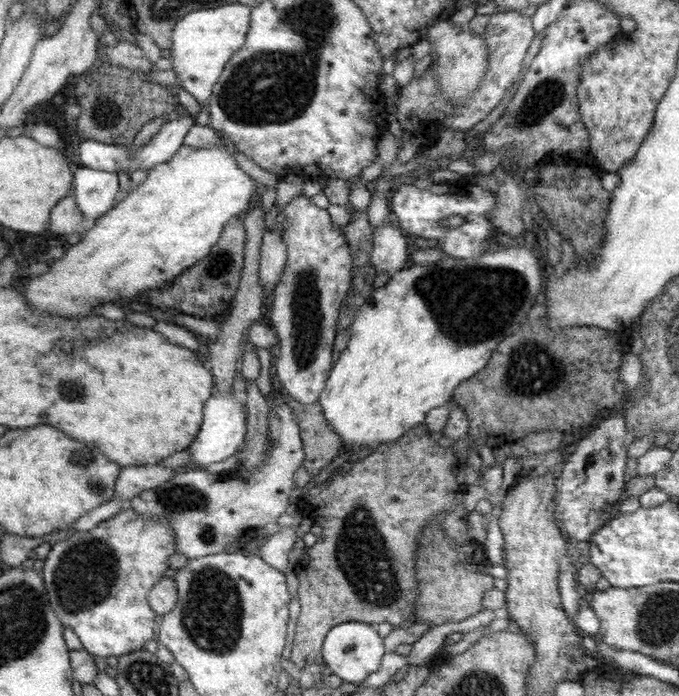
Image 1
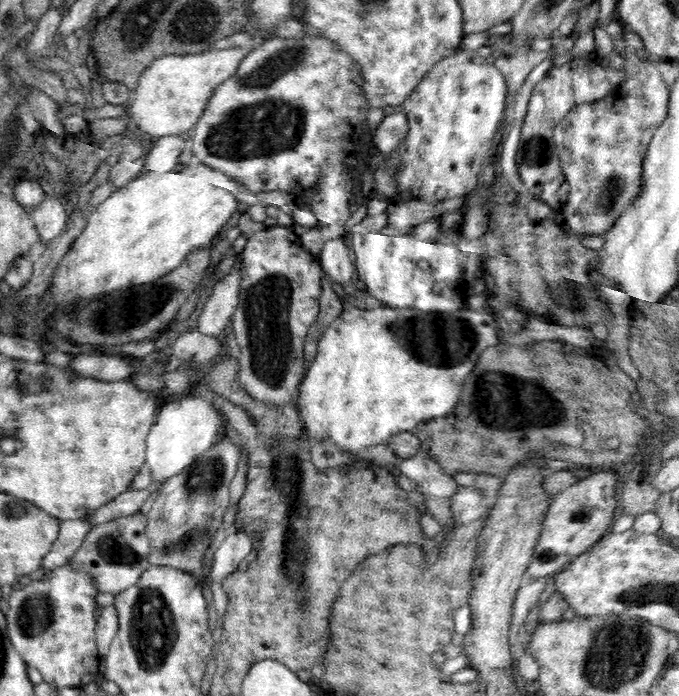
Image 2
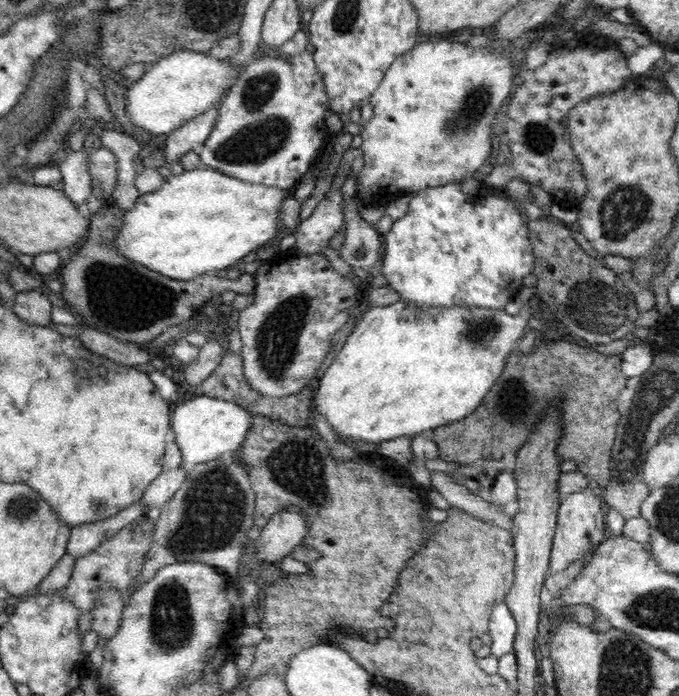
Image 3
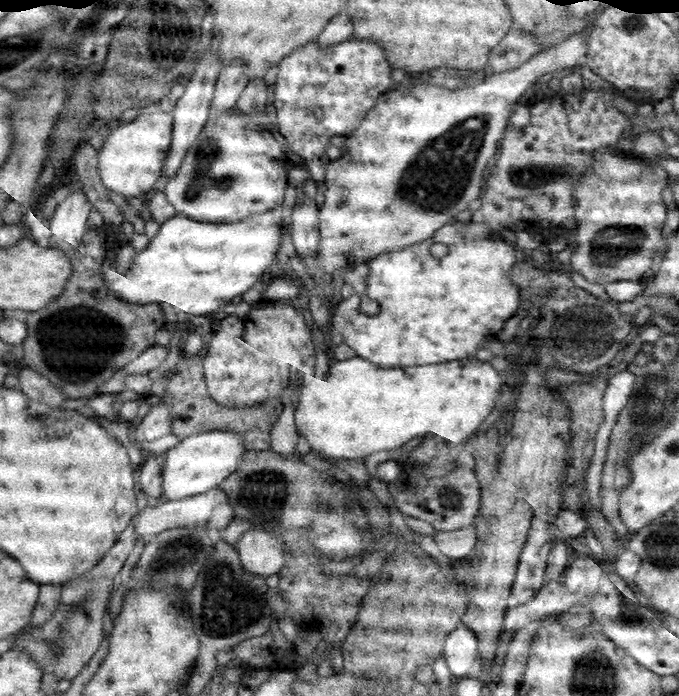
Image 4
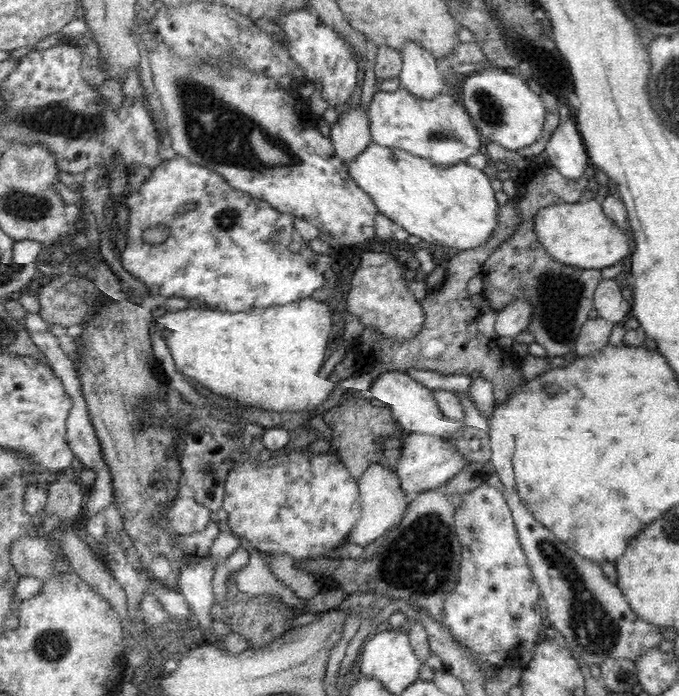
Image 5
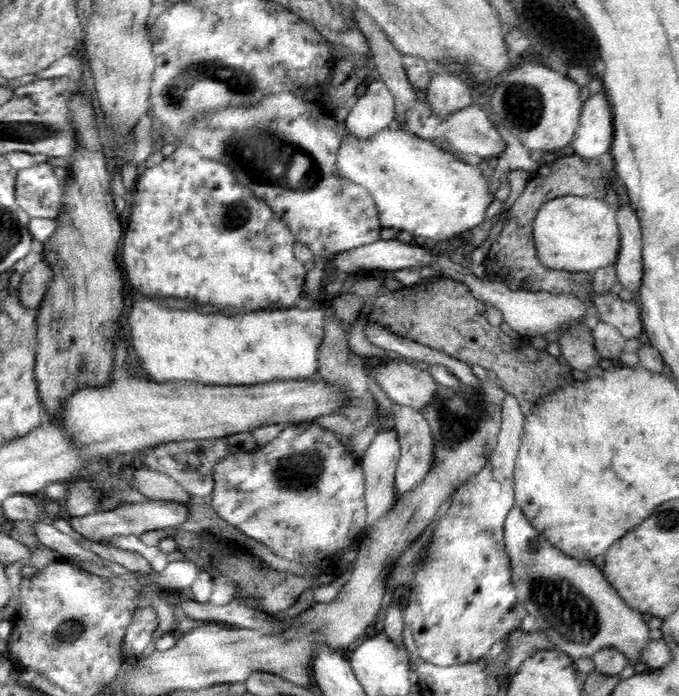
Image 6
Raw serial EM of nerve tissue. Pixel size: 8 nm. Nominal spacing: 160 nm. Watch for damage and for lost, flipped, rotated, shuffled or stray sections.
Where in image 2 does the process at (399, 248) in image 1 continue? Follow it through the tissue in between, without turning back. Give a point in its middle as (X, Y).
(335, 262)

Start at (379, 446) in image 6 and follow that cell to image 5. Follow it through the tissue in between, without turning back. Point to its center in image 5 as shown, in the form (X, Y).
(383, 505)

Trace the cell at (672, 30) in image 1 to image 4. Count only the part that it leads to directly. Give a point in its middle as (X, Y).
(618, 208)

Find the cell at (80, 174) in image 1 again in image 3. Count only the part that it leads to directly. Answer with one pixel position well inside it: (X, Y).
(75, 168)

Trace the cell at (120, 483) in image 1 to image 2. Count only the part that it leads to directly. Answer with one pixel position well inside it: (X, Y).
(130, 502)

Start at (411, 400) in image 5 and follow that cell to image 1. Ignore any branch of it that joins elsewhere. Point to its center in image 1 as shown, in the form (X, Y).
(225, 418)

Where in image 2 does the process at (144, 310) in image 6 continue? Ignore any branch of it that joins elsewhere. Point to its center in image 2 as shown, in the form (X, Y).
(378, 370)

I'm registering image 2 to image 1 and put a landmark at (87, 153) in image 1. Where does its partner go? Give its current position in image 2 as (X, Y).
(30, 196)

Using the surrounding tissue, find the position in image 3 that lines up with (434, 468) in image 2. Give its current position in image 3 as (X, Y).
(453, 474)

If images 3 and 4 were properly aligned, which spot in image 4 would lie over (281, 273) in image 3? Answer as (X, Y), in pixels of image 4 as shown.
(259, 317)

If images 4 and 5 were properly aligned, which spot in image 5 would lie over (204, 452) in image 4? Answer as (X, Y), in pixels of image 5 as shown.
(422, 399)

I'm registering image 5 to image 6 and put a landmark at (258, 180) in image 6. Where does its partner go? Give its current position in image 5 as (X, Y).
(254, 175)

